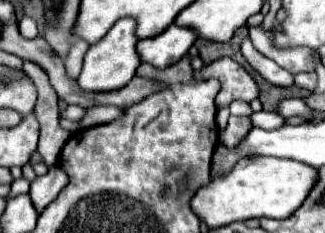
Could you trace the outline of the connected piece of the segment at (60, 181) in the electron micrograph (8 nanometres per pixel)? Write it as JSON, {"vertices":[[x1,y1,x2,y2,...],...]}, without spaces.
{"vertices":[[56,163,48,169,46,175,42,177,36,177,32,187,30,187,30,195,32,195,32,203,36,205,38,211,46,209,48,203,52,203,58,193,68,185,68,177,66,177,66,171]]}

